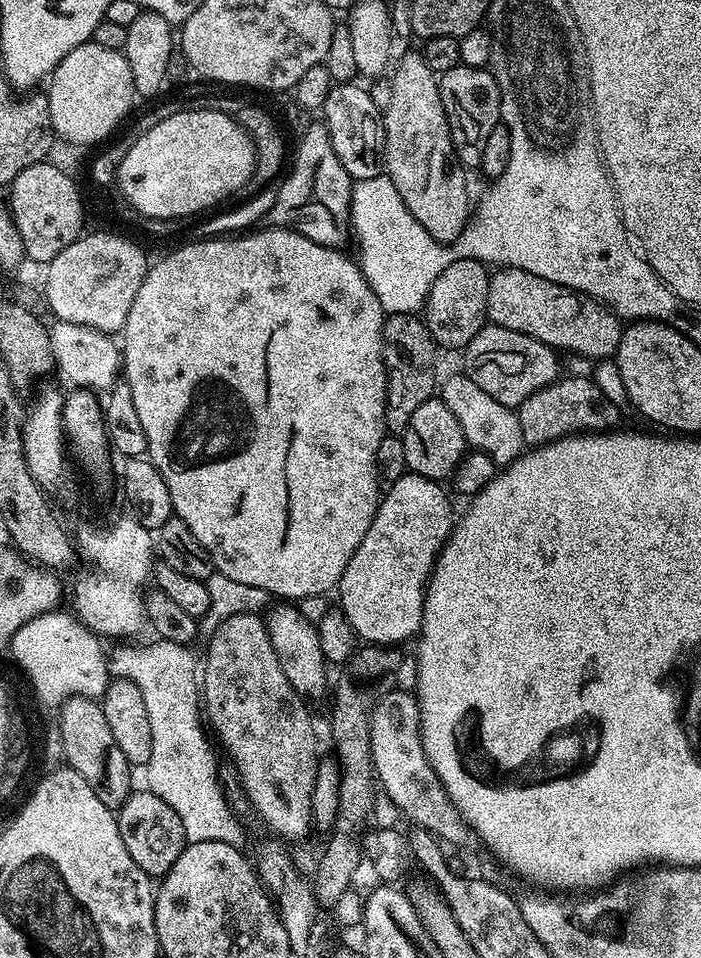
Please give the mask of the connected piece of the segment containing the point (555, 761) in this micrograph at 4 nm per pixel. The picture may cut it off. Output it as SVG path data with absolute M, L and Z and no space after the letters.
M472 713L466 718L462 718L460 725L454 729L454 747L458 757L462 758L461 767L465 773L478 782L484 784L484 788L492 790L512 790L512 788L525 788L526 786L554 786L562 787L579 782L585 777L585 772L593 768L594 761L597 760L596 753L598 747L598 729L595 723L586 722L582 725L561 725L548 733L533 753L527 758L522 758L520 764L504 764L504 758L498 758L496 753L492 753L492 748L486 744L486 738L482 738L479 726L479 715Z

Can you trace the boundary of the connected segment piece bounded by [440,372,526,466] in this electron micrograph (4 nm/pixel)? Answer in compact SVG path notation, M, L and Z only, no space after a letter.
M458 372L445 381L443 379L440 384L440 399L459 420L467 445L475 451L488 454L498 466L511 464L525 449L521 420L517 418L515 409L490 397L467 373Z

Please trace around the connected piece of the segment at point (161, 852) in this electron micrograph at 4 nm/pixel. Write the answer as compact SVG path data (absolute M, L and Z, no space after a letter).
M147 790L133 791L126 802L116 812L118 834L122 834L122 843L126 851L142 870L153 878L163 877L165 872L174 866L178 854L182 854L184 845L184 832L178 814L162 800Z

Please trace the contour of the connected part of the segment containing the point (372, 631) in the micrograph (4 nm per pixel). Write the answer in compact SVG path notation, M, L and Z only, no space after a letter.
M407 471L402 478L391 481L381 495L374 522L370 522L366 538L362 538L358 550L354 550L354 558L350 558L338 585L338 607L346 614L361 641L369 645L400 646L403 640L411 636L413 639L419 633L424 613L424 591L428 588L432 568L454 527L452 504L448 501L449 489L444 487L441 481Z

